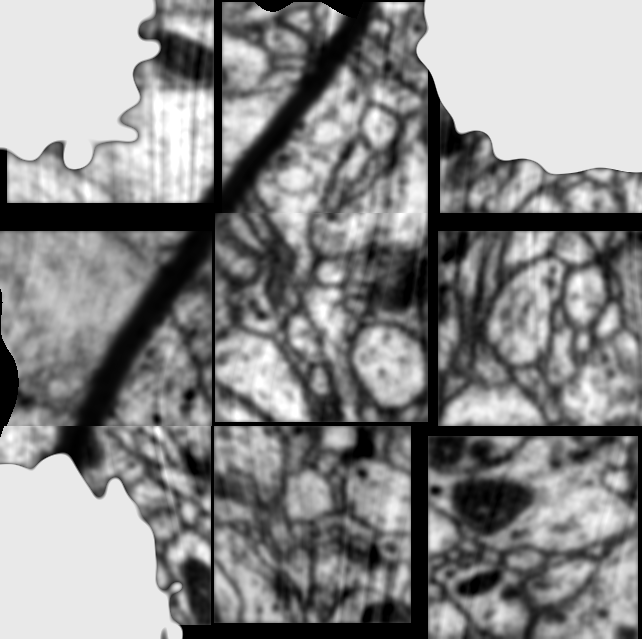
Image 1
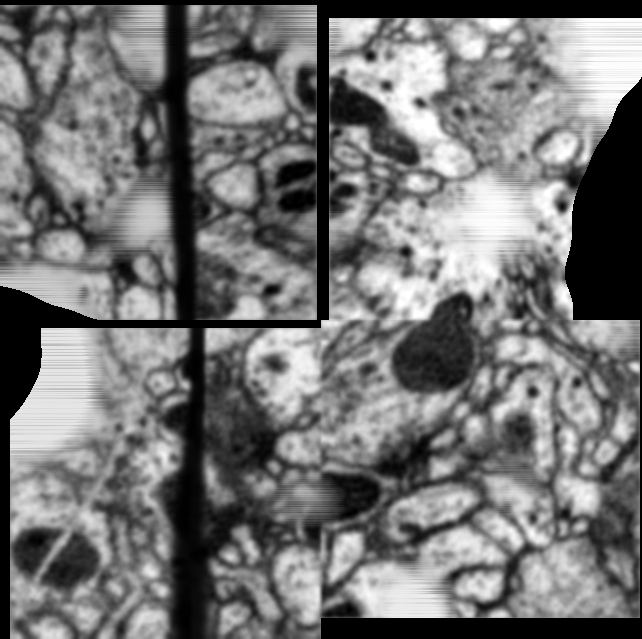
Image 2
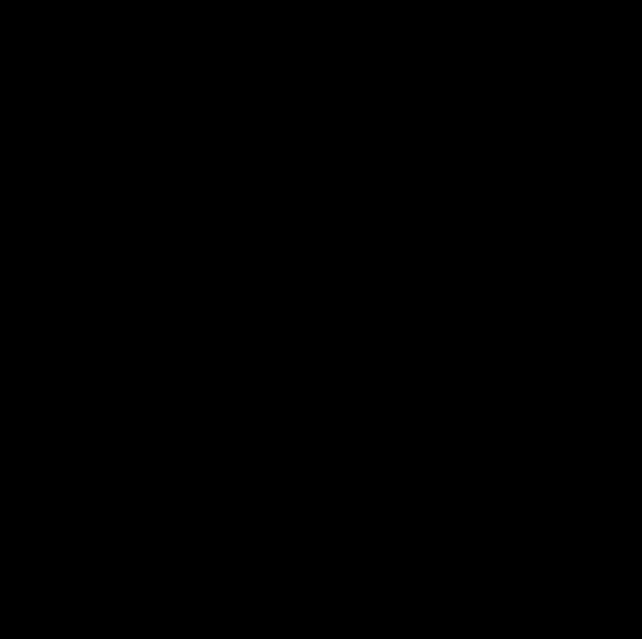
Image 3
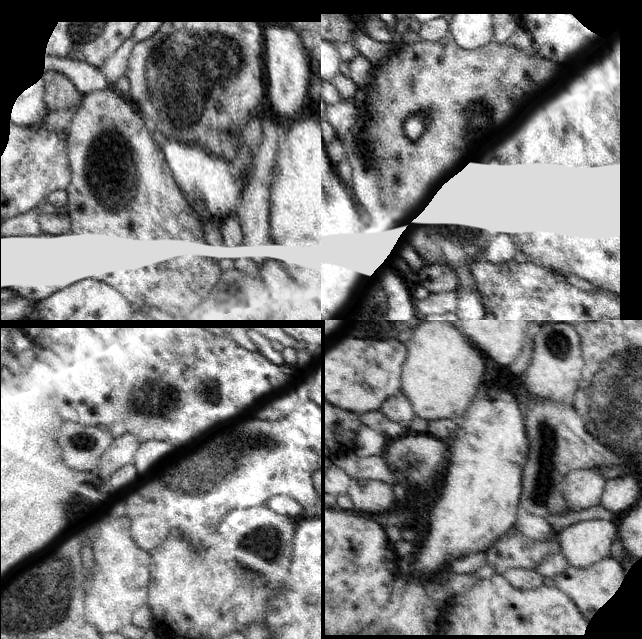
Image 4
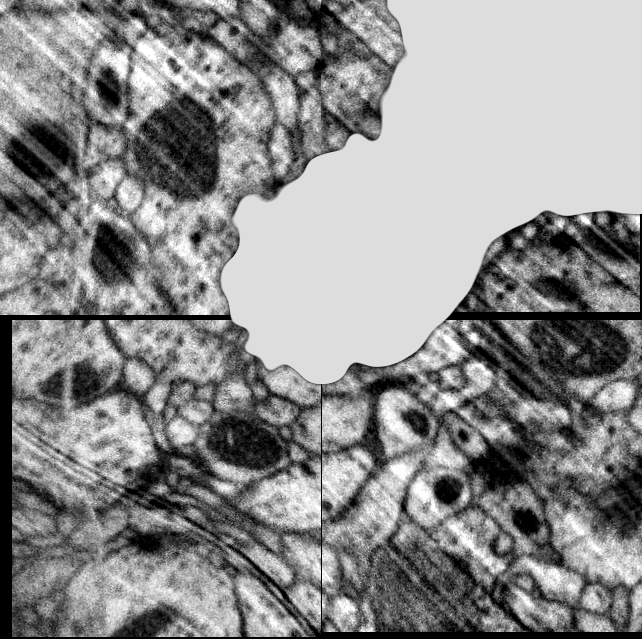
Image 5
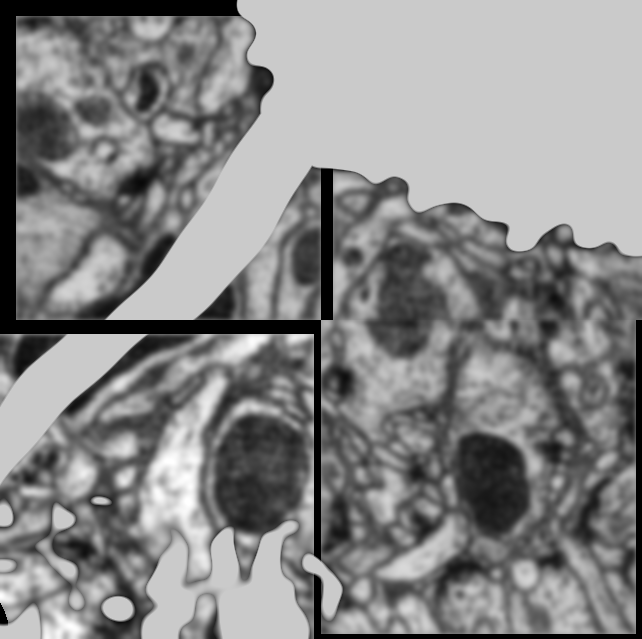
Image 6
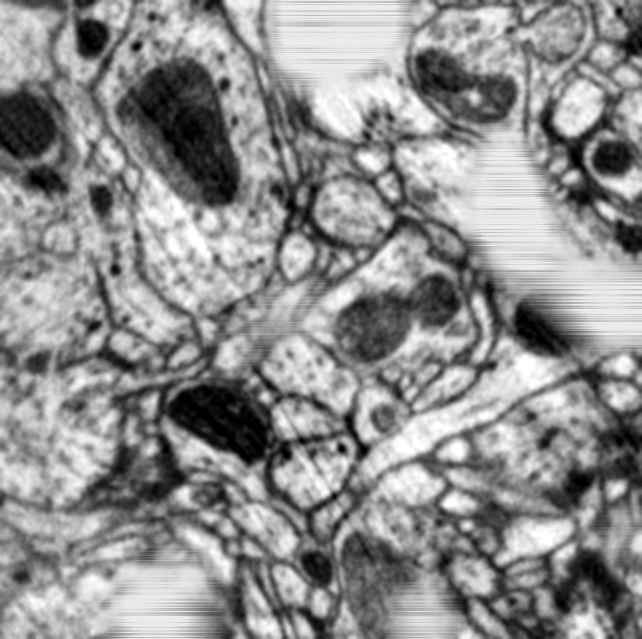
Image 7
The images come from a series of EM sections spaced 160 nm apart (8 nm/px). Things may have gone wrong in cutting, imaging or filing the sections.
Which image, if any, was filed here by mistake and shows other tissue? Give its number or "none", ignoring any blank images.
6

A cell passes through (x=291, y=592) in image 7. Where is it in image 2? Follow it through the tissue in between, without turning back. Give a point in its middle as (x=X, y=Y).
(x=71, y=247)

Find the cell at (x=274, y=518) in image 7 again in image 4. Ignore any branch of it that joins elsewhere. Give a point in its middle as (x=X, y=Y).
(x=585, y=488)

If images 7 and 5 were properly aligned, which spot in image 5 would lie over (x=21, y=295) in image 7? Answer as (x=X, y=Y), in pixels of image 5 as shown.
(x=28, y=325)

